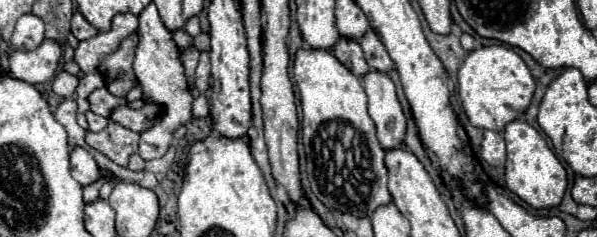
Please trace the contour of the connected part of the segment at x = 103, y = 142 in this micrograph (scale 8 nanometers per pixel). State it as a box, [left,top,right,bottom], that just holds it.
[85,121,139,165]

